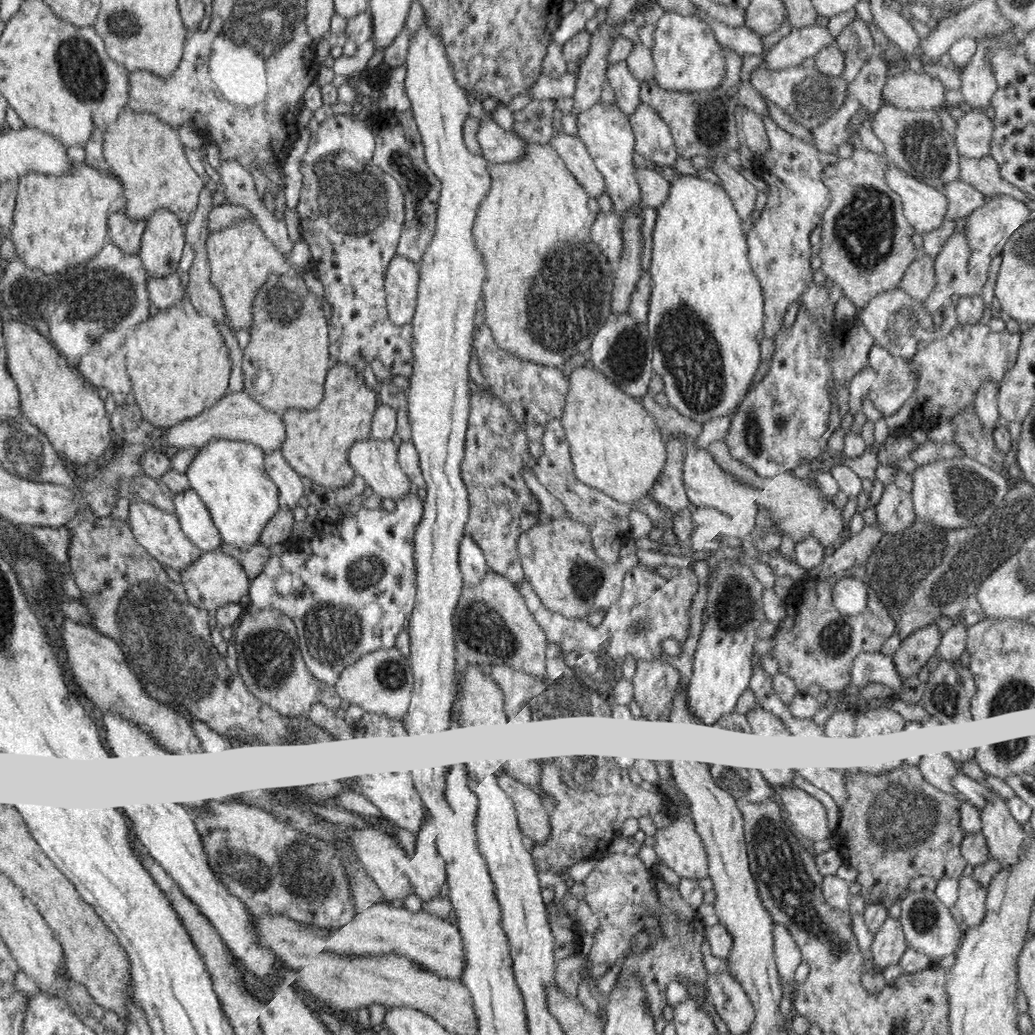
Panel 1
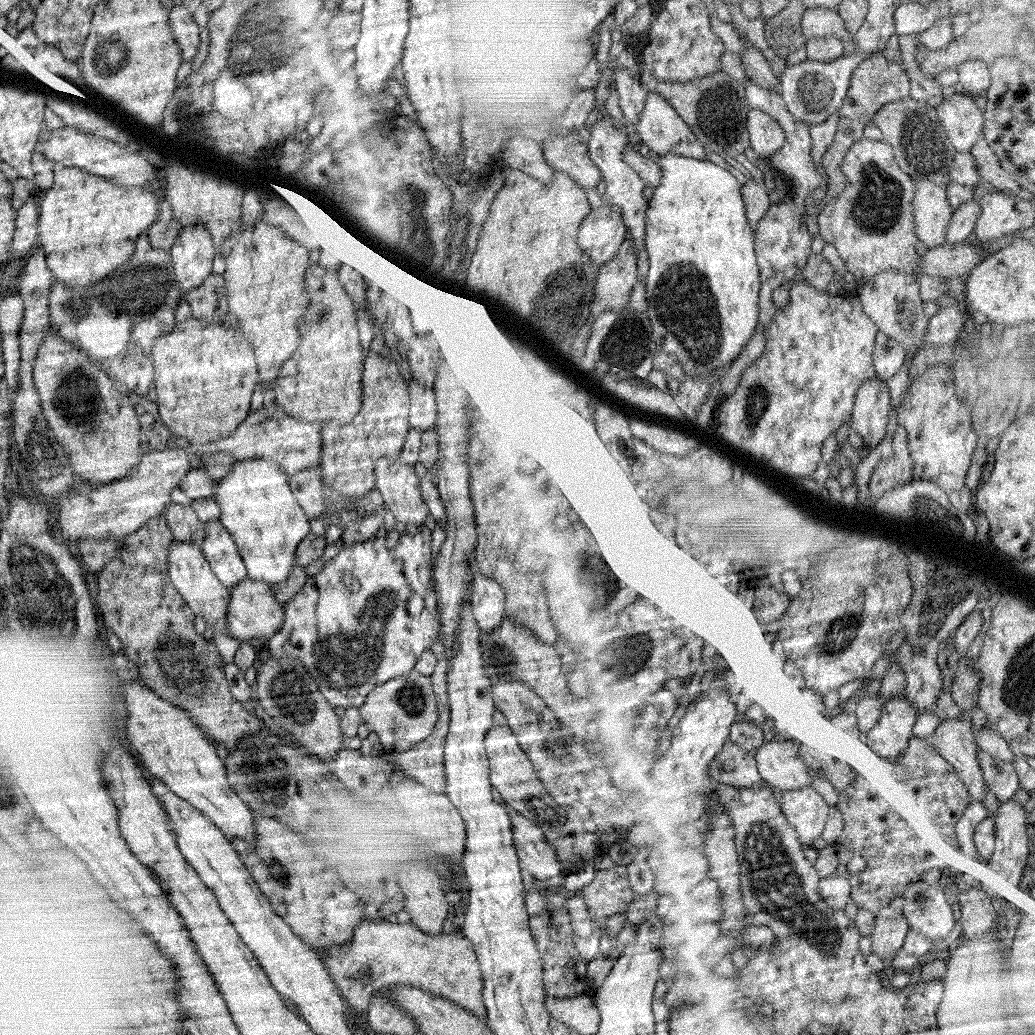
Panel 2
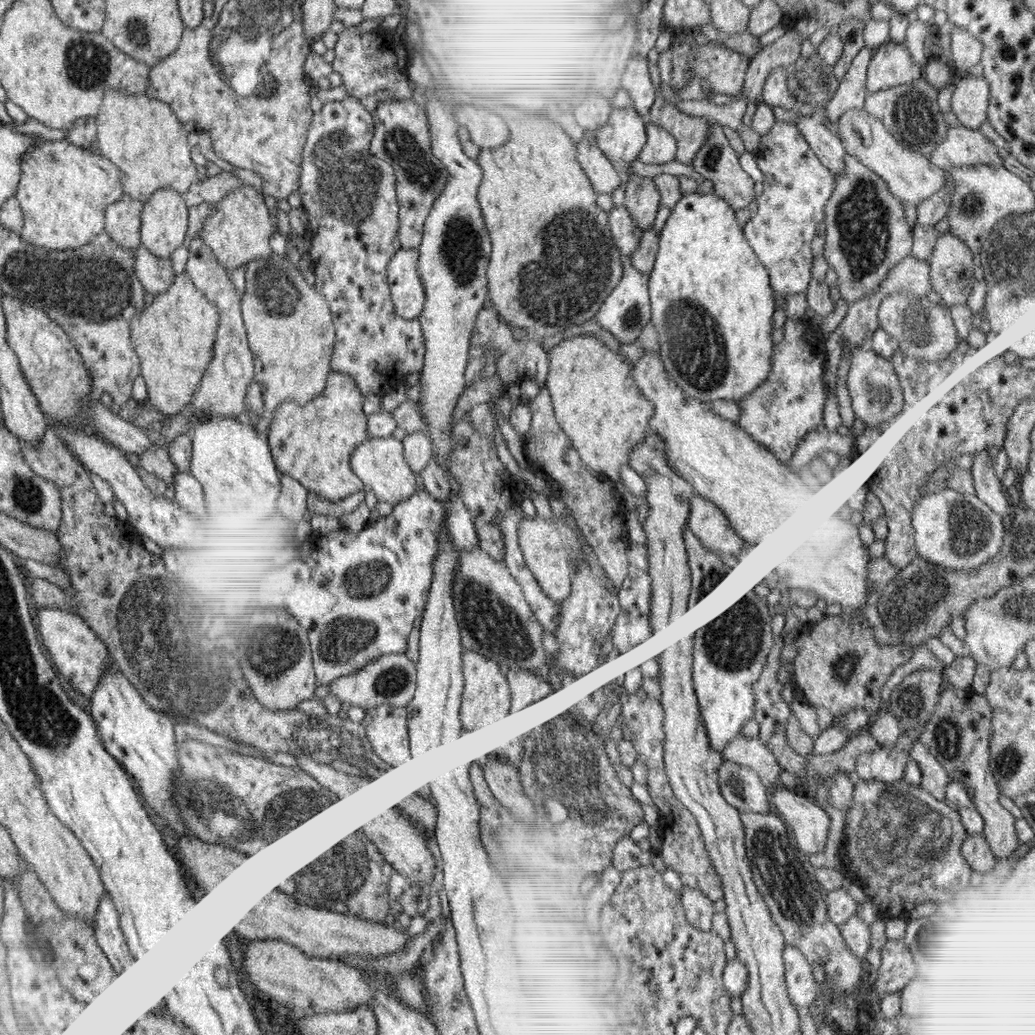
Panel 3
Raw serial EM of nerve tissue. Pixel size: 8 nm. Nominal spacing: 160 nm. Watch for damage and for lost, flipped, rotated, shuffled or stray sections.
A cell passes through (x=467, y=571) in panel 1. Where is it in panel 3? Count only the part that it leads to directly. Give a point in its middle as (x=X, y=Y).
(x=460, y=527)

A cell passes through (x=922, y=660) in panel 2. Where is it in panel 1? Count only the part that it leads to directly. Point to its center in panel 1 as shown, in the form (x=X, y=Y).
(x=875, y=667)

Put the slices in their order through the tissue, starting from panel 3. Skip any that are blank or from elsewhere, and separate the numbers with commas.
3, 1, 2

